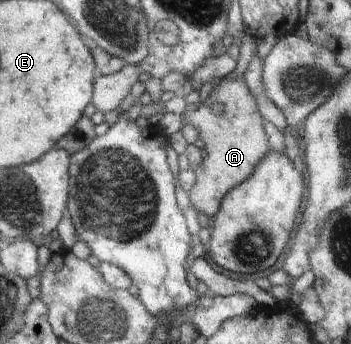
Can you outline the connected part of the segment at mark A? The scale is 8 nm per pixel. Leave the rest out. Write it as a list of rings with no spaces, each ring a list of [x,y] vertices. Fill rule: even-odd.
[[[241,78],[223,79],[203,103],[197,103],[195,111],[187,119],[197,129],[207,151],[201,164],[193,168],[197,180],[188,193],[193,207],[211,219],[221,210],[226,195],[245,183],[269,157],[267,133],[263,129],[260,112],[257,111],[255,97]]]

